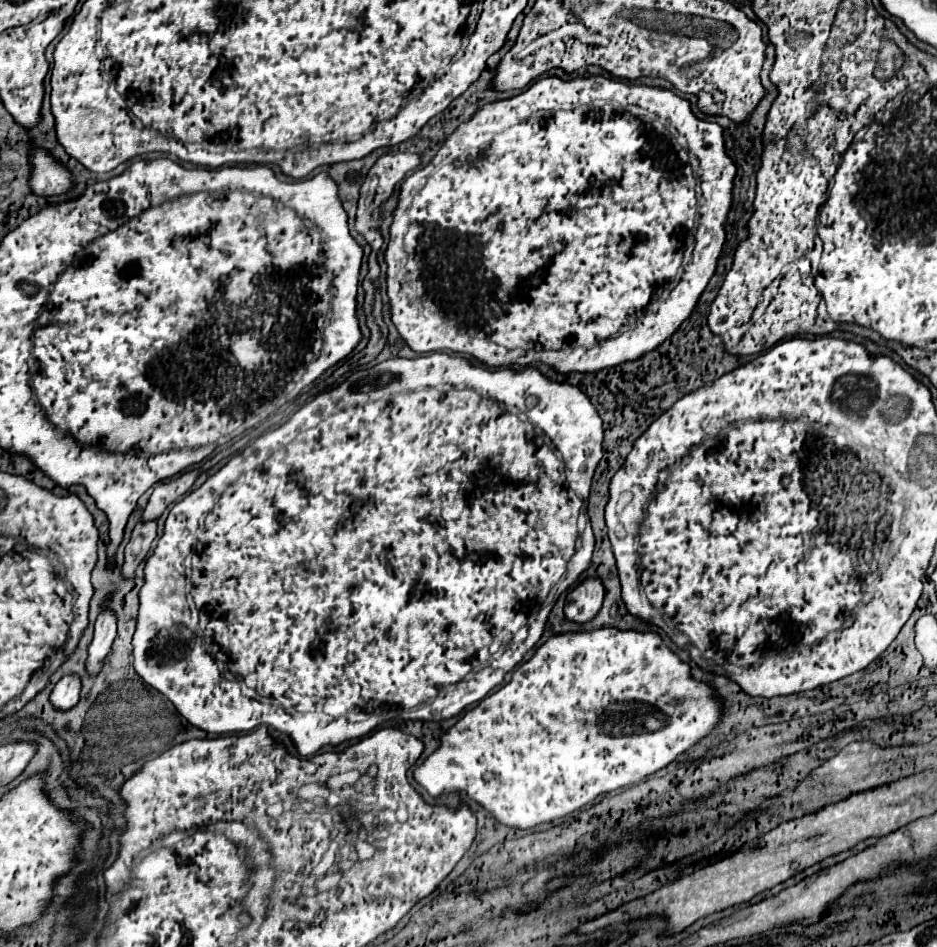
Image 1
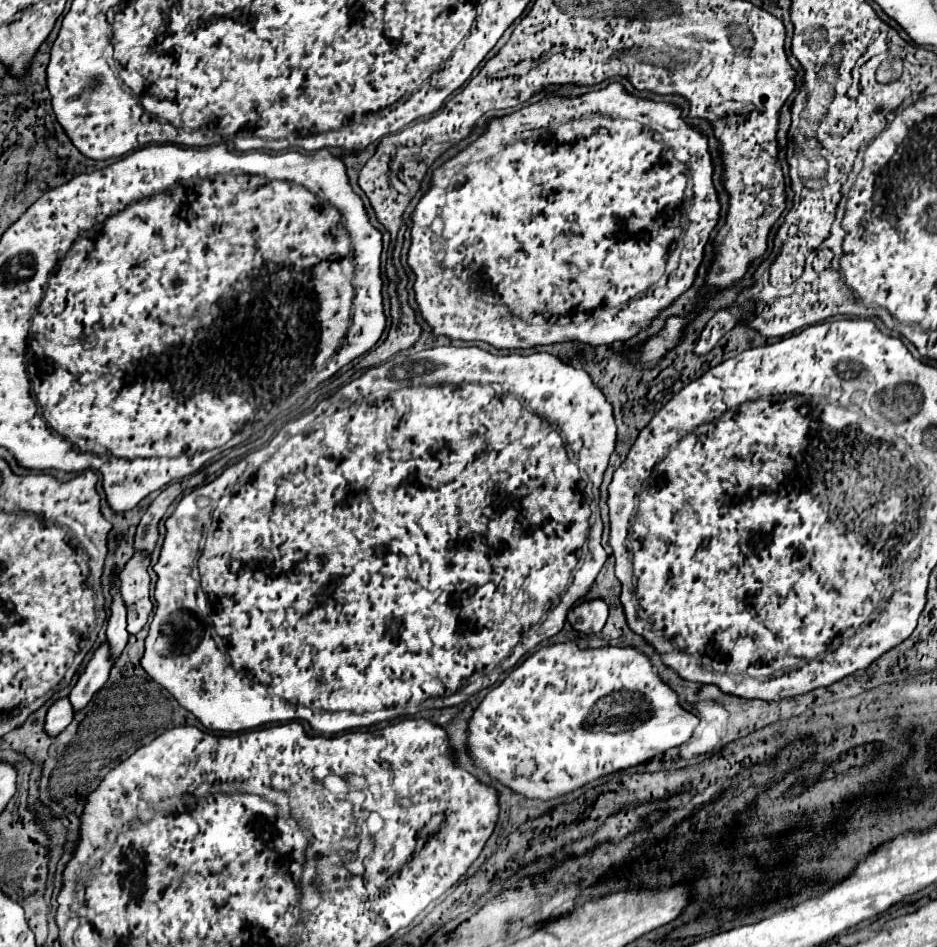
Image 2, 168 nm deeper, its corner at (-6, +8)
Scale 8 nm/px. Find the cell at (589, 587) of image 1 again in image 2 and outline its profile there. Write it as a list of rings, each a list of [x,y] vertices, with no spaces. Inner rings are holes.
[[[600,599],[582,603],[568,613],[568,621],[578,633],[600,633],[606,623],[606,617],[608,617],[608,607]]]

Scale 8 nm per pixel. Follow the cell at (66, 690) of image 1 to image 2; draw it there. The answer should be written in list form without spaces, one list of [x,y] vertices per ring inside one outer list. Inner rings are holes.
[[[60,699],[56,701],[50,709],[48,709],[48,715],[46,715],[46,723],[44,723],[44,733],[48,737],[56,737],[60,735],[72,721],[74,713],[72,713],[72,705],[68,699]]]

